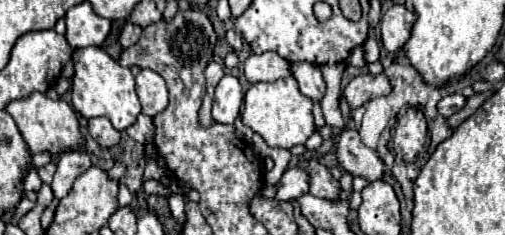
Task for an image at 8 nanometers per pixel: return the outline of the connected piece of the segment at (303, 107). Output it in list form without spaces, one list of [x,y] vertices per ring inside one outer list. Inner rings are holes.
[[[292,75],[272,83],[254,83],[244,97],[242,121],[254,133],[258,133],[270,147],[282,147],[282,149],[304,145],[306,139],[316,131],[312,115],[312,99],[306,99],[306,95],[298,91],[298,83],[294,83]]]

